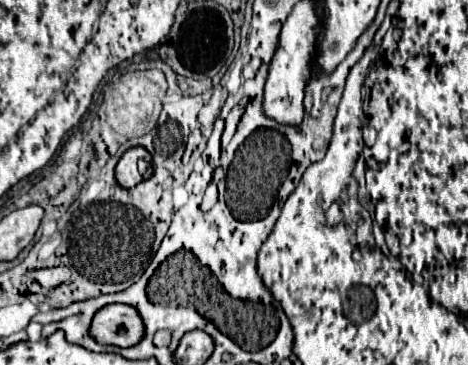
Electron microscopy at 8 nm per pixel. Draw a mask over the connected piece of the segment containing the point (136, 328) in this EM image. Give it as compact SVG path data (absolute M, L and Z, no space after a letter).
M104 305L92 317L88 333L102 345L132 347L144 337L144 325L130 305Z

